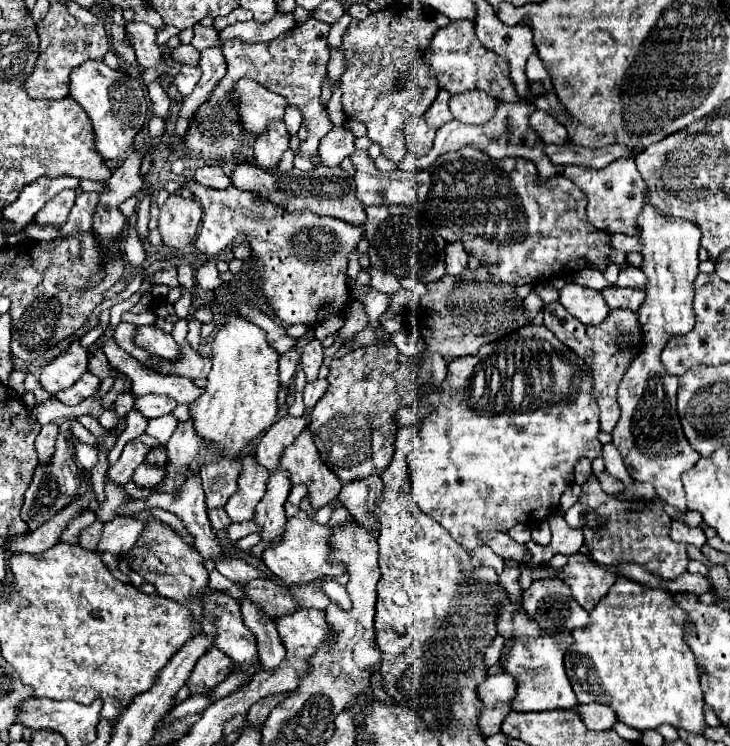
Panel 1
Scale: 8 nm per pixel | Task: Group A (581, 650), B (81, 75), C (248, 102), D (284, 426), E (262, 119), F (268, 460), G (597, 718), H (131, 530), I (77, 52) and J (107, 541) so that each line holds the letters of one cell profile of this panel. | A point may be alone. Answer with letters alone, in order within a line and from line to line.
A
B
C E
D F
G
H J
I

